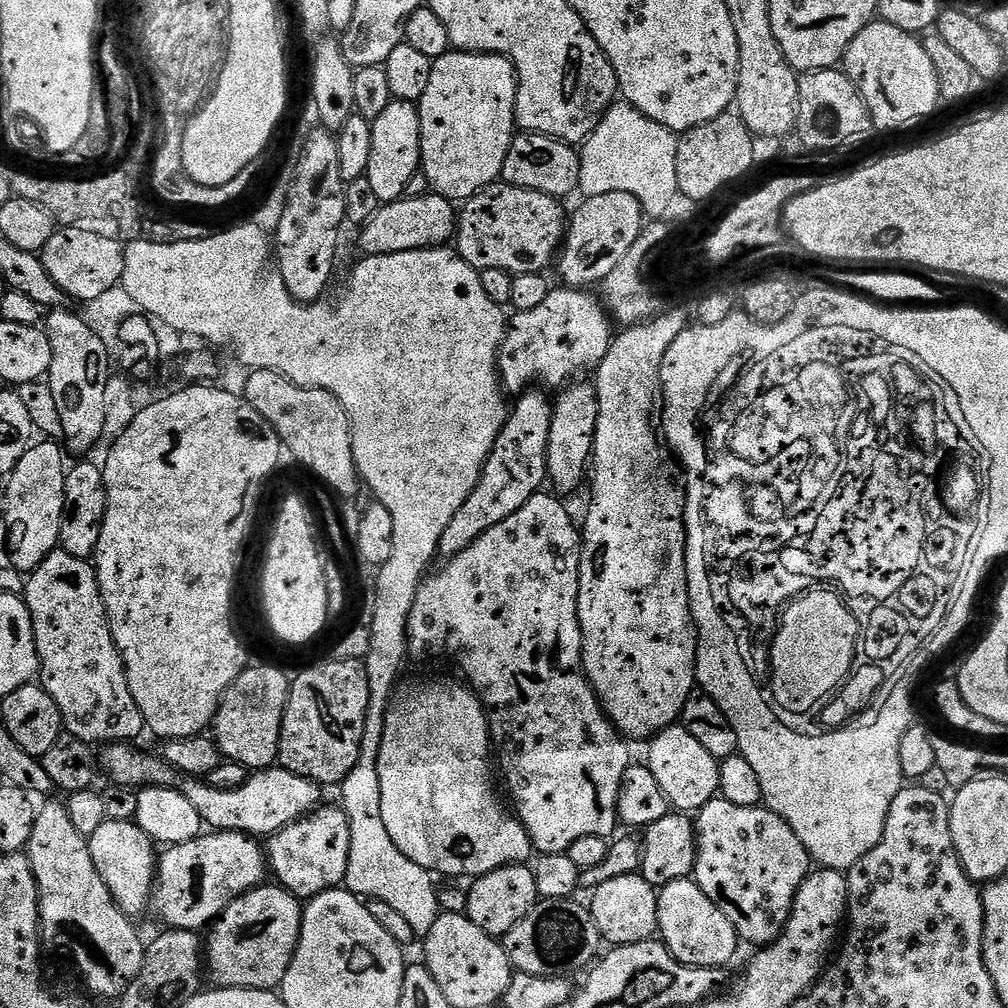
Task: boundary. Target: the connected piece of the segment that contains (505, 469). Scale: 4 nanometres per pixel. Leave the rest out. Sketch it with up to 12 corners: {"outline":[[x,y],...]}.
{"outline":[[553,401],[509,411],[440,539],[462,554],[545,487]]}

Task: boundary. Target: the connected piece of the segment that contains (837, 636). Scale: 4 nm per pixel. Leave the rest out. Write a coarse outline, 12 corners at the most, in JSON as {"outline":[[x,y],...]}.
{"outline":[[831,594],[783,609],[772,688],[784,712],[838,690],[856,624]]}

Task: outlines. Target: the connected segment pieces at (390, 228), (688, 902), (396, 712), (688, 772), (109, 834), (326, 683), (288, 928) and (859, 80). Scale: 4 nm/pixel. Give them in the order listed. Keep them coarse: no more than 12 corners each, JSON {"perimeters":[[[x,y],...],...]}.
{"perimeters":[[[445,196],[381,203],[359,229],[364,256],[445,247]],[[695,879],[659,889],[658,936],[679,964],[723,969],[730,918]],[[467,683],[397,687],[382,822],[440,876],[533,855]],[[682,726],[647,741],[646,763],[677,813],[717,799],[720,761]],[[131,819],[88,837],[106,890],[129,918],[147,913],[158,852]],[[359,660],[291,681],[279,767],[321,786],[354,770],[370,706]],[[268,882],[206,936],[217,988],[279,989],[304,909]],[[867,24],[842,71],[873,129],[941,107],[938,70],[913,33]]]}

